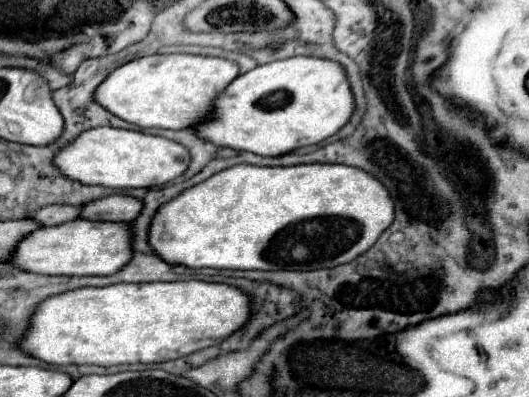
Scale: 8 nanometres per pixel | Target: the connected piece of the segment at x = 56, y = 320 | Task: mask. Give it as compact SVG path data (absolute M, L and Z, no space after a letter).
M205 281L179 283L115 283L111 287L79 287L75 291L47 297L31 315L31 325L19 349L35 359L53 365L131 365L131 363L161 363L171 361L199 349L217 345L227 335L243 327L251 315L251 299L237 287Z

